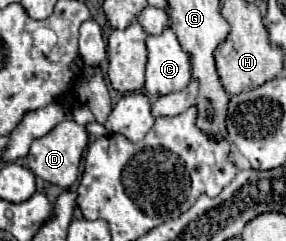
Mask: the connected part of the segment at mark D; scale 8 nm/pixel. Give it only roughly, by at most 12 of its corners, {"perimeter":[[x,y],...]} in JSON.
{"perimeter":[[62,121],[32,143],[28,167],[68,189],[78,181],[86,127]]}

